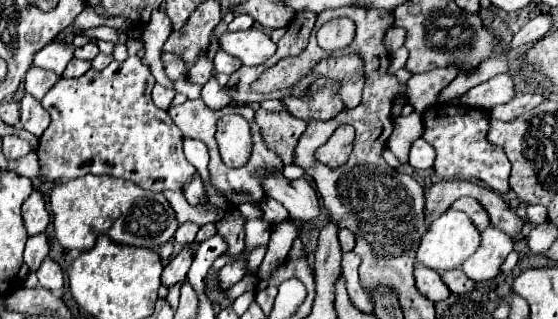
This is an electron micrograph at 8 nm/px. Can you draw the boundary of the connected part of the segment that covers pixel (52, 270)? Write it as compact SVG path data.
M45 259L43 265L39 267L37 271L37 277L39 277L39 287L43 289L49 289L49 291L61 291L63 289L63 271L61 267L53 261L53 259Z

